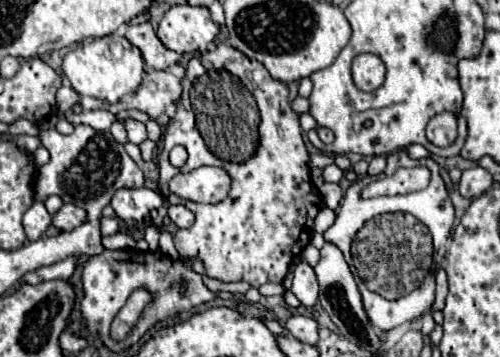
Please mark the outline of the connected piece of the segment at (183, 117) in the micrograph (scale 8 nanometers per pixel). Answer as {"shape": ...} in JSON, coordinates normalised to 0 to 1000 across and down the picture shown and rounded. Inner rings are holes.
{"shape":[[[442,118],[430,140],[378,168],[364,246],[354,319],[330,353],[326,420],[318,431],[322,543],[338,571],[370,571],[390,599],[390,627],[382,639],[350,650],[350,695],[362,717],[402,723],[410,768],[422,779],[450,790],[490,784],[510,807],[530,790],[562,796],[586,717],[602,711],[622,678],[626,622],[642,577],[642,549],[618,504],[618,426],[606,398],[598,319],[582,303],[574,241],[546,224],[522,174],[502,168],[454,118]],[[422,193],[448,193],[466,202],[466,213],[482,213],[482,230],[498,246],[498,258],[506,258],[506,269],[514,269],[514,297],[522,303],[522,426],[514,426],[498,459],[482,459],[482,471],[474,471],[474,459],[442,459],[434,437],[418,437],[392,350],[380,252],[390,221]],[[354,403],[370,409],[378,426],[378,448],[366,471],[338,459],[338,426]],[[398,465],[438,465],[462,493],[462,532],[450,560],[434,571],[406,571],[366,560],[338,538],[338,510],[350,487],[382,482]]]}

